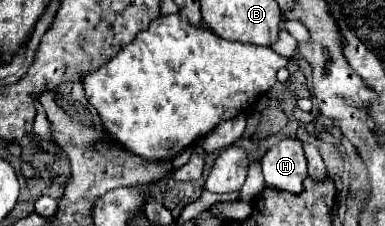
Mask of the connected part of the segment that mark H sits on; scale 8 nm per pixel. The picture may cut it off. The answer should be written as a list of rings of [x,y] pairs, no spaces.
[[[286,137],[276,143],[260,161],[266,187],[302,193],[304,179],[308,177],[308,159],[304,155],[304,141]]]

